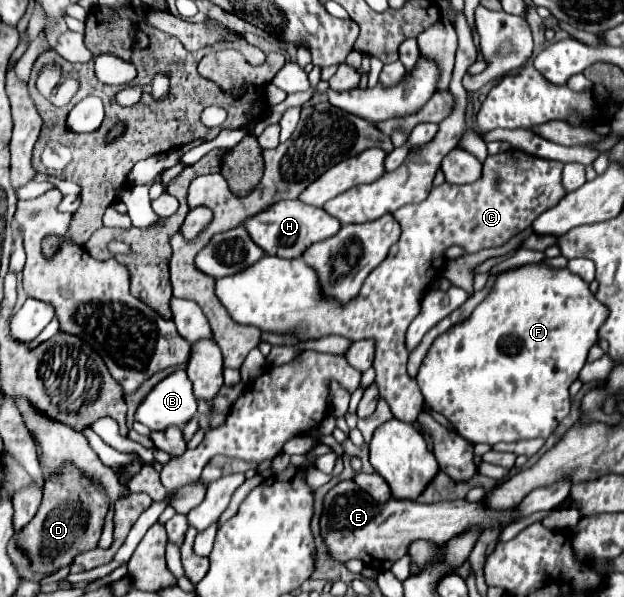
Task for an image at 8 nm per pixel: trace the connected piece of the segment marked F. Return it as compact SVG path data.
M523 265L517 267L513 271L501 273L501 277L497 277L495 287L491 289L491 293L475 307L475 311L471 313L471 317L467 317L463 323L453 325L453 329L445 331L443 335L439 335L433 345L429 347L419 371L417 371L417 385L425 397L425 401L439 411L443 417L447 417L447 421L455 427L455 431L465 437L471 443L487 443L487 445L495 445L499 441L505 443L513 443L513 441L521 441L521 439L547 439L555 427L569 415L569 407L571 407L571 395L569 395L569 385L579 377L579 371L583 369L585 361L587 361L587 353L589 349L599 341L599 327L603 325L607 317L607 309L605 305L601 305L595 295L591 293L589 285L573 275L567 267L565 269L553 269L547 265Z

